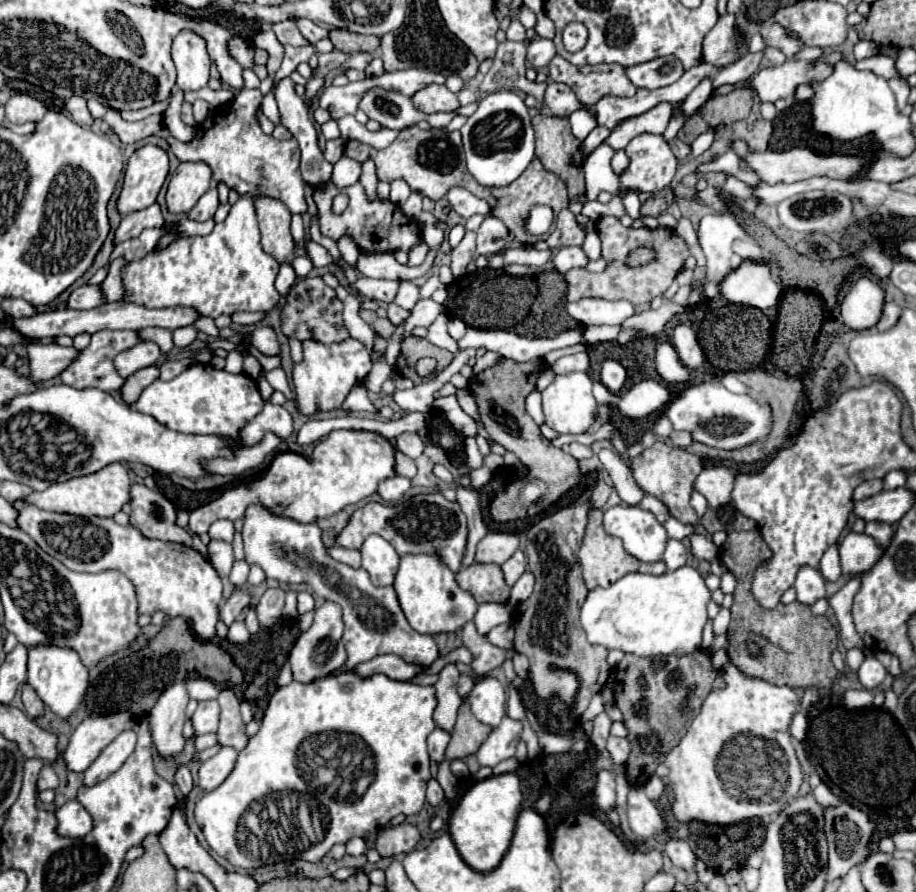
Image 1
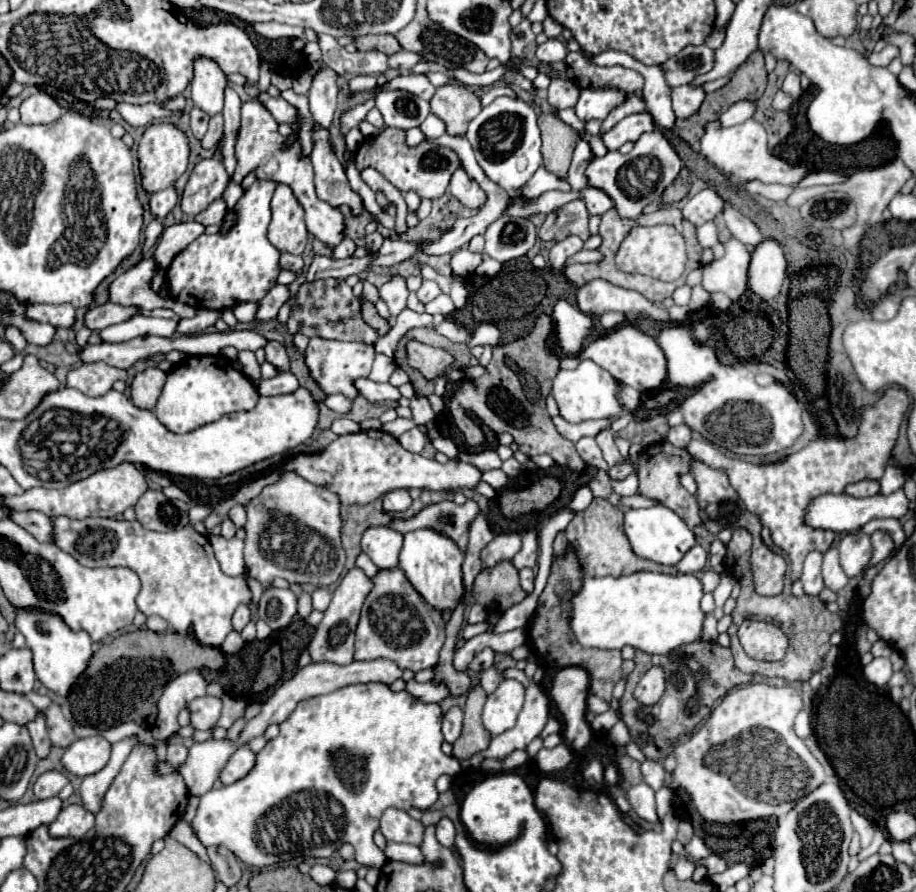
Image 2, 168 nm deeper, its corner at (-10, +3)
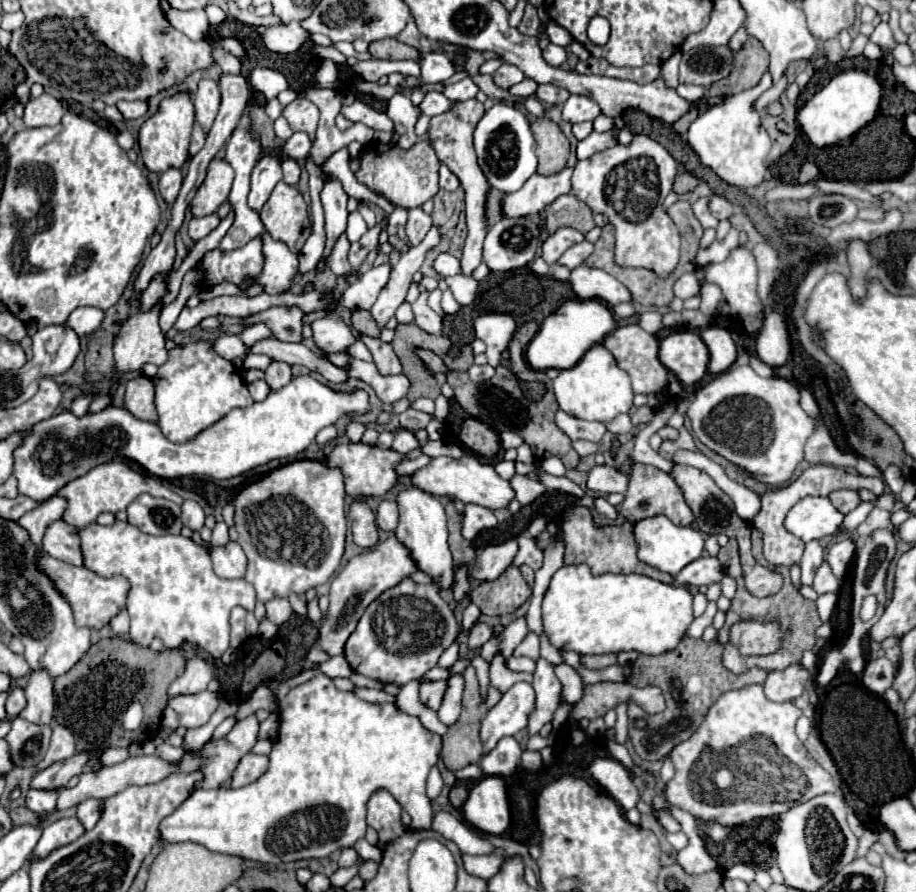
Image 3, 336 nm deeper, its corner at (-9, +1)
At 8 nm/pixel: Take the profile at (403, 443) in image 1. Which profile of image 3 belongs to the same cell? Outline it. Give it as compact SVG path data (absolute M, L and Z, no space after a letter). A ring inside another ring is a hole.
M400 430L400 432L396 432L396 434L394 434L392 450L400 452L400 454L406 454L406 452L410 452L410 450L414 450L414 448L418 448L418 440L416 440L410 432Z

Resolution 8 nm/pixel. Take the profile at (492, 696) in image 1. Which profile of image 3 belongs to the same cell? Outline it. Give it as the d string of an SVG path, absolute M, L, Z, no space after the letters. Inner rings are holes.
M518 682L514 684L502 700L488 712L482 722L480 740L484 746L484 754L492 752L500 738L514 736L528 726L528 718L534 712L536 694L532 684Z

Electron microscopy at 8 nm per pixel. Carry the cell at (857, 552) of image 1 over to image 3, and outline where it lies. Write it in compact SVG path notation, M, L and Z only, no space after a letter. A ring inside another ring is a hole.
M842 538L842 540L838 540L834 546L830 546L826 550L824 560L830 564L836 578L844 576L848 562L854 558L854 552L856 552L856 546L854 546L854 542L850 538Z

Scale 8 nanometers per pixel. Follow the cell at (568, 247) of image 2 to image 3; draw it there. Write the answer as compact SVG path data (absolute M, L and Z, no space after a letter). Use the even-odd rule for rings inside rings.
M560 228L560 230L556 230L554 234L548 234L546 240L542 242L542 258L544 258L550 266L554 266L556 260L558 260L570 246L574 246L574 244L578 244L578 242L582 242L582 240L584 240L584 236L582 236L578 230L574 230L574 228Z

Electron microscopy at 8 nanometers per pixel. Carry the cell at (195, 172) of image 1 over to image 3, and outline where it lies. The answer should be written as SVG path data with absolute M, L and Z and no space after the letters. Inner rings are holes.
M214 158L210 162L208 168L208 176L202 184L202 188L198 188L190 208L194 216L208 216L214 214L220 204L226 202L230 188L232 188L232 180L234 180L234 170L230 168L230 164L226 164L226 160L218 160Z

